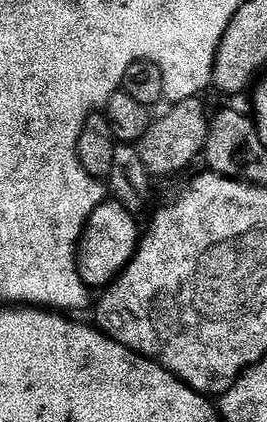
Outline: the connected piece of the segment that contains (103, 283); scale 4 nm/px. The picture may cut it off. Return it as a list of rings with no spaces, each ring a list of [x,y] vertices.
[[[104,201],[89,217],[77,248],[79,276],[84,285],[92,289],[106,289],[122,275],[141,242],[141,227],[139,231],[135,219],[133,212],[118,201]]]

